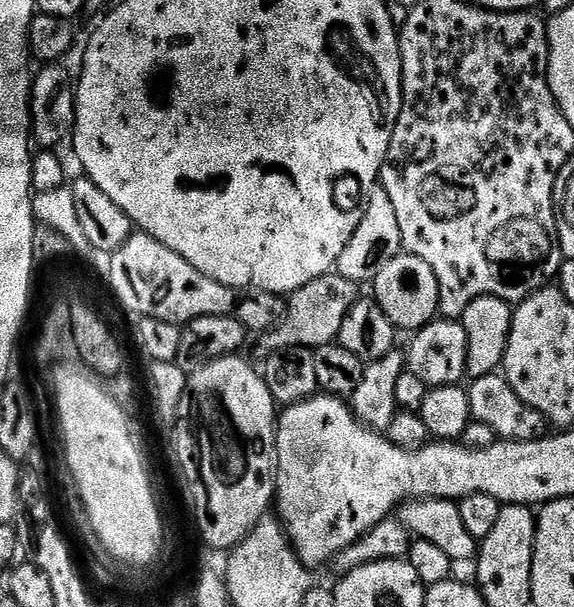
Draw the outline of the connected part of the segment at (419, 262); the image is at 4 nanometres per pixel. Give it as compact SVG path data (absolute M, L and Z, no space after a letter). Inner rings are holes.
M401 253L390 257L378 269L376 278L371 280L376 304L390 317L390 321L401 332L415 333L437 318L440 310L440 286L434 269L417 255Z

